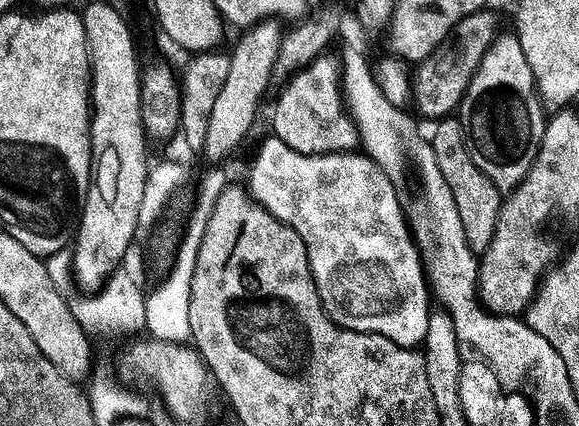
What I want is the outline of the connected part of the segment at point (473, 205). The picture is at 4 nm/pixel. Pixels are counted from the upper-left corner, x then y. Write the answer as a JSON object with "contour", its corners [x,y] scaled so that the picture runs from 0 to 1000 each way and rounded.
{"contour":[[[765,284],[756,291],[748,324],[755,387],[775,425],[782,472],[789,472],[789,500],[796,500],[796,528],[803,533],[803,566],[819,599],[832,603],[851,575],[851,547],[858,547],[858,519],[869,488],[872,458],[817,387],[817,369],[807,347],[807,319],[798,286]]]}

